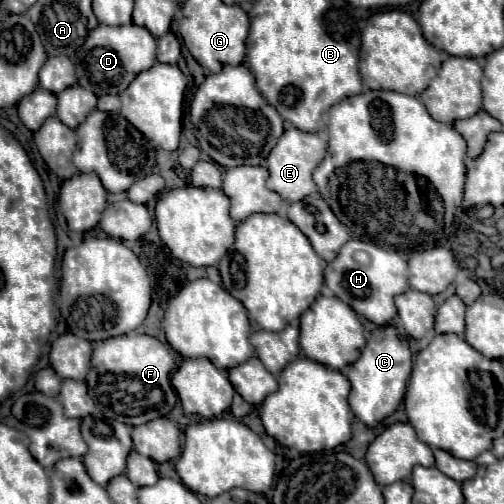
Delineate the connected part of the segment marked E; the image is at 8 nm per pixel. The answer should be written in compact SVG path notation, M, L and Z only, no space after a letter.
M297 128L285 130L283 136L277 140L275 148L271 150L271 154L267 156L267 170L269 170L267 188L277 192L287 202L297 202L297 200L303 200L303 198L315 194L317 186L315 186L311 174L323 160L325 152L327 152L327 142L319 134L301 132Z

